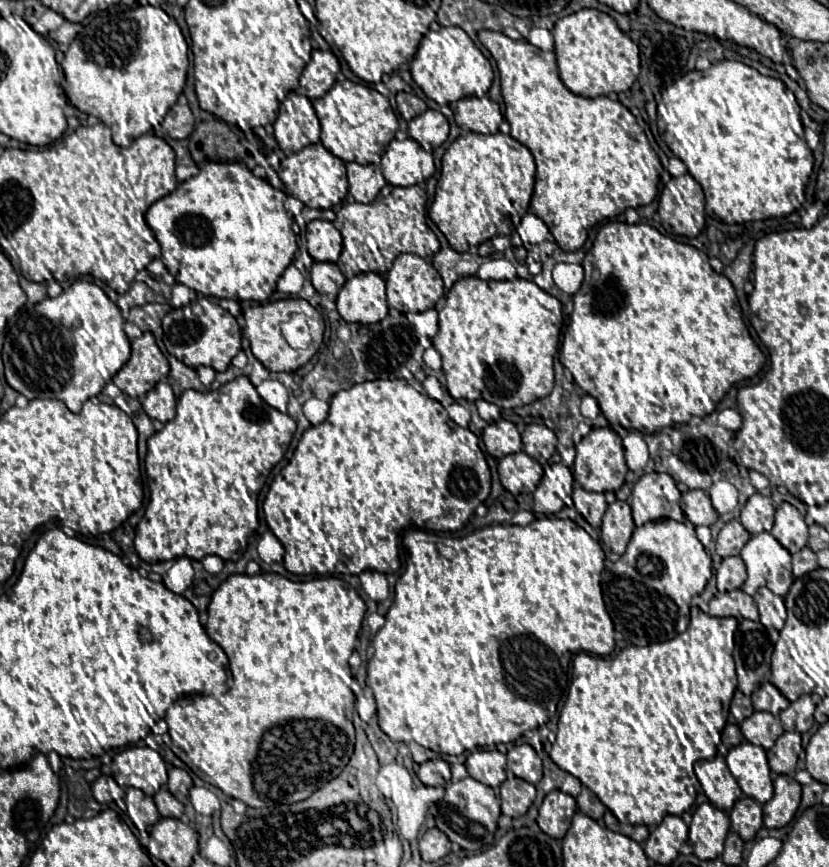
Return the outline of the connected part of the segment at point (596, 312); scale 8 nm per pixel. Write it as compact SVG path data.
M608 222L598 230L592 250L584 258L582 266L584 266L584 284L574 294L574 310L570 314L570 324L564 334L560 360L570 370L570 374L574 376L574 382L582 388L582 392L586 392L598 400L598 406L602 406L602 412L604 412L609 426L621 438L630 430L638 430L642 434L654 434L666 426L674 426L678 422L688 422L690 416L708 416L710 412L716 410L716 404L722 400L722 396L730 390L732 384L744 382L746 378L756 376L758 370L762 368L764 354L752 340L752 336L742 320L742 312L740 312L740 306L736 300L734 286L726 276L712 270L712 266L708 264L706 252L702 252L690 244L676 242L676 240L660 234L656 228L652 228L648 224Z

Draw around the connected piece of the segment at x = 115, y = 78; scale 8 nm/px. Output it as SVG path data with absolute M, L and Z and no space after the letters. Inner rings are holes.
M116 4L104 10L104 14L98 12L88 16L82 24L82 30L76 34L62 62L64 76L74 92L72 104L80 112L102 120L112 130L114 144L128 148L138 136L150 132L155 126L161 126L170 106L178 100L178 94L186 82L188 44L176 20L170 18L162 8L150 4L136 8Z

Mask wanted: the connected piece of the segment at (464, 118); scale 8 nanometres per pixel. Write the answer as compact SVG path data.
M470 96L458 102L454 120L462 130L472 130L480 134L496 134L502 122L502 114L500 114L500 106L488 96L484 98Z

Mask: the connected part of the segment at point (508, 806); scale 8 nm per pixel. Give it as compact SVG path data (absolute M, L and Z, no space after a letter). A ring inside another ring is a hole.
M510 776L500 786L501 812L510 818L520 818L528 812L536 797L534 785Z

